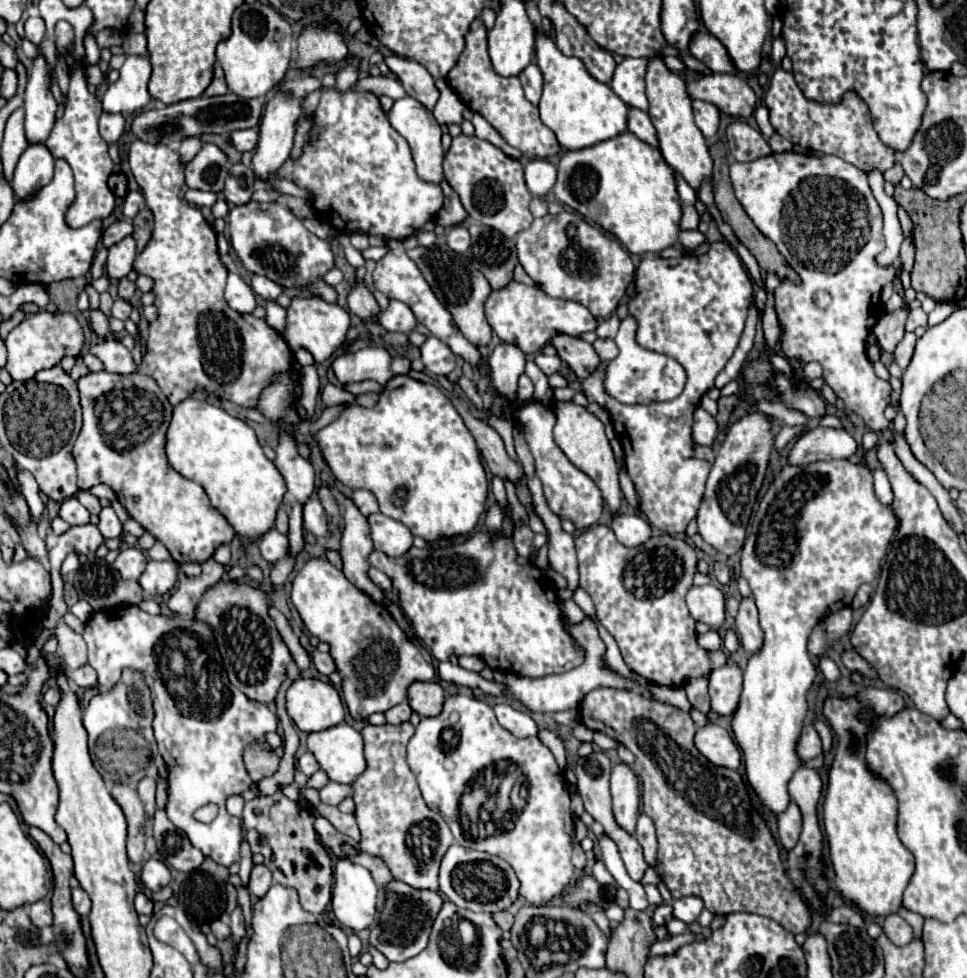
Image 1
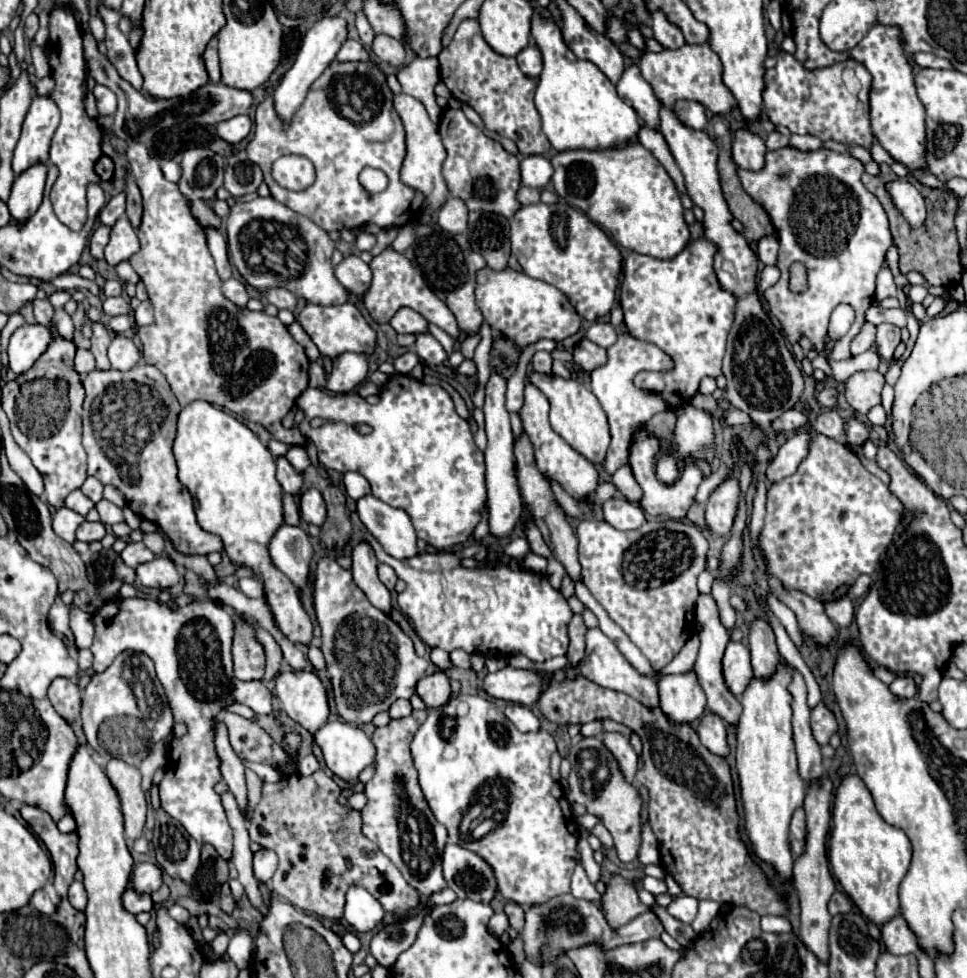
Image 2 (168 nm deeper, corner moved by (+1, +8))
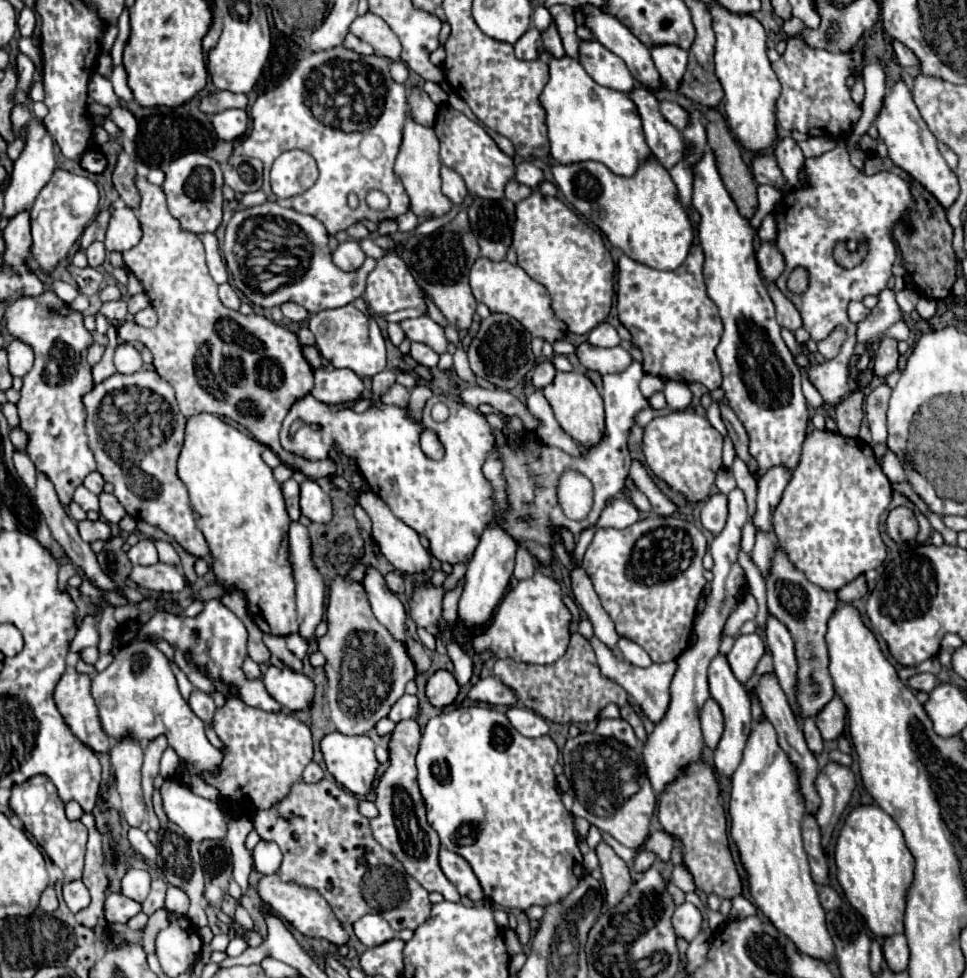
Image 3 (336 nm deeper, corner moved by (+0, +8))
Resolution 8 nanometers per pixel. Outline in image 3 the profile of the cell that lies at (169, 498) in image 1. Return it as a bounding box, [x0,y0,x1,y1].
[84,369,210,557]

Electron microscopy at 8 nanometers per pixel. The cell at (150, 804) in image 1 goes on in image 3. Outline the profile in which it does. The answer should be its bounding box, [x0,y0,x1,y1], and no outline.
[142,735,168,791]

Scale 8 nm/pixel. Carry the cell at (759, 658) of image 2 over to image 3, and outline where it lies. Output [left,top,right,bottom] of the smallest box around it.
[750,671,818,813]

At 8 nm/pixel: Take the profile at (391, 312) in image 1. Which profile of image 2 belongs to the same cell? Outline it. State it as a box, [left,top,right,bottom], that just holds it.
[391,309,429,335]

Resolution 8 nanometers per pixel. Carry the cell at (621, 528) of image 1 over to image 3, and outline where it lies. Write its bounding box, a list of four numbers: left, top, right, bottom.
[598,499,640,529]

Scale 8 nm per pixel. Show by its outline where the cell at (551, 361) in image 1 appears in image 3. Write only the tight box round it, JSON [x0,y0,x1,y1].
[532,359,556,389]

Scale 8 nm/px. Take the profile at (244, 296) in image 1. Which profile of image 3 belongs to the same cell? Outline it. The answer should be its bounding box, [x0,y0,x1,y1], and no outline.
[218,283,240,309]

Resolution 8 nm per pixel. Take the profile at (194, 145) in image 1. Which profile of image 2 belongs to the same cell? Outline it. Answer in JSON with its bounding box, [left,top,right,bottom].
[161,161,181,183]

